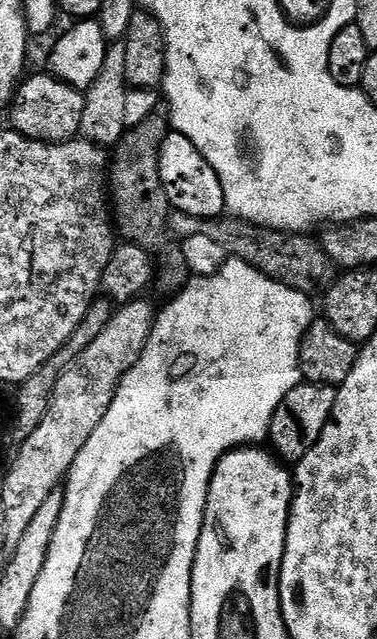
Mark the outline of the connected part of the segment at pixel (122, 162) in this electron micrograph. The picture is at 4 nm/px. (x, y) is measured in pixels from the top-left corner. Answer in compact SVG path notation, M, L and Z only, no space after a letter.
M156 111L141 123L130 126L119 144L114 146L113 160L109 165L109 201L113 206L113 221L118 236L124 242L139 245L148 251L156 251L166 243L169 238L169 218L173 212L161 183L161 143L165 143L169 132L168 118L161 114Z

